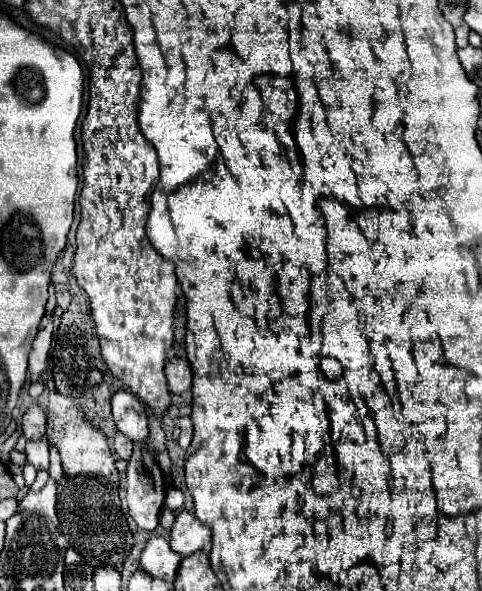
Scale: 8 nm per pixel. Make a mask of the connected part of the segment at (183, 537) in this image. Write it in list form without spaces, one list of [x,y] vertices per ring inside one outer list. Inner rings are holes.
[[[178,512],[172,526],[170,548],[182,556],[190,556],[190,552],[202,550],[206,540],[210,542],[210,528],[202,524],[192,512]]]

